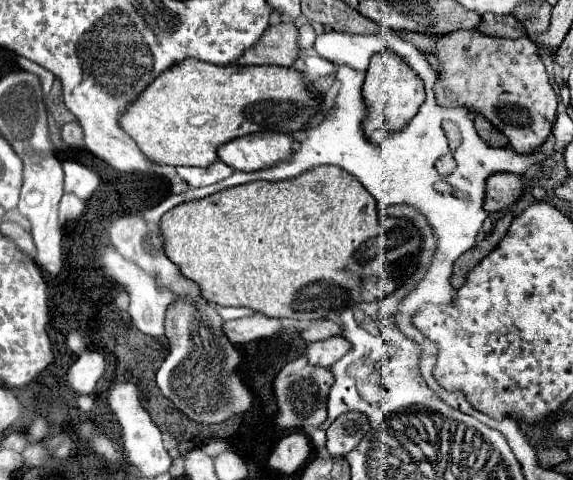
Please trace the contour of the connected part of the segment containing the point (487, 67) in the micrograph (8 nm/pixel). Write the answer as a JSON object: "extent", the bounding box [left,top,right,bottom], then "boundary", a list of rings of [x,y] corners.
{"extent":[435,29,557,153],"boundary":[[[461,29],[437,37],[435,57],[439,61],[435,95],[441,107],[467,107],[481,113],[509,139],[511,147],[517,153],[537,151],[551,135],[551,127],[555,123],[555,111],[557,111],[557,95],[549,83],[549,75],[539,57],[537,45],[529,37],[505,39],[505,37],[485,35],[477,29],[471,31]]]}

